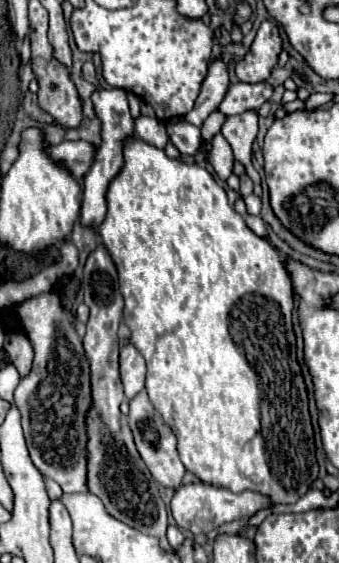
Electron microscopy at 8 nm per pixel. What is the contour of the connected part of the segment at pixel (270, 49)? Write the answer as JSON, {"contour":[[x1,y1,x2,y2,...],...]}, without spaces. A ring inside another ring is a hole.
{"contour":[[263,21,255,41,249,47,249,53,235,67,239,81,259,83,263,79,269,79,279,53,281,53,281,37,277,25,271,21]]}

